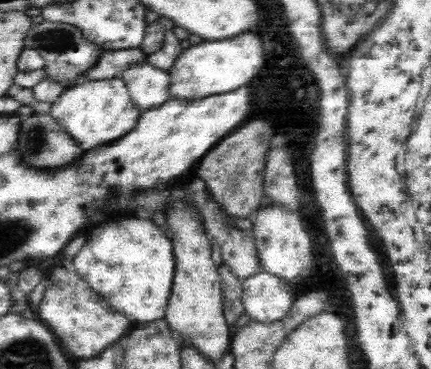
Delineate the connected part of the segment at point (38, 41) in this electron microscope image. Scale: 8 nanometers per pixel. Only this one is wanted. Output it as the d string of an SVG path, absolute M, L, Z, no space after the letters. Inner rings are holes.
M38 20L24 35L24 47L37 51L45 63L45 77L66 88L84 80L90 68L100 60L103 50L82 36L79 28L72 24Z

